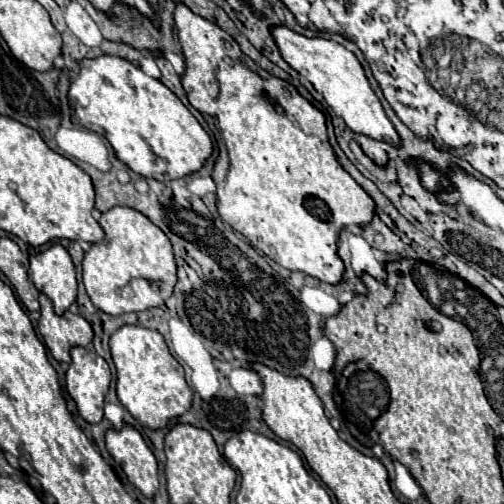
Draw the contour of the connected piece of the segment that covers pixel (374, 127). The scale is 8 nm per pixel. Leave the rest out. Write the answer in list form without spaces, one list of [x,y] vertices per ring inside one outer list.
[[[271,26],[269,30],[271,30],[271,36],[273,36],[283,60],[293,70],[297,70],[303,78],[307,78],[319,94],[323,94],[325,102],[335,110],[337,116],[341,116],[345,120],[345,124],[353,132],[371,136],[375,140],[385,140],[389,144],[399,144],[399,134],[395,132],[393,124],[385,116],[385,110],[383,110],[379,98],[373,94],[369,80],[365,76],[365,70],[353,52],[349,52],[341,44],[325,40],[325,38],[301,36],[285,26]]]

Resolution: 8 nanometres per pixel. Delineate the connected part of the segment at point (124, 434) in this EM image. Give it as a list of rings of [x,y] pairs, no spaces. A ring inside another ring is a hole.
[[[123,424],[119,430],[111,428],[107,432],[107,450],[123,468],[129,482],[135,484],[147,498],[153,498],[159,488],[159,468],[143,436],[129,424]]]

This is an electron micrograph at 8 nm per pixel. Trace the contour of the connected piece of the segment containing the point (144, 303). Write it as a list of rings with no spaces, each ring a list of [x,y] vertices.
[[[113,206],[99,218],[101,228],[105,230],[105,238],[91,246],[91,250],[83,258],[83,284],[85,290],[95,304],[95,308],[103,310],[105,314],[119,316],[125,312],[141,312],[155,306],[161,306],[175,288],[177,282],[177,266],[173,256],[173,246],[169,238],[159,230],[147,216],[141,212],[127,208],[127,206]]]

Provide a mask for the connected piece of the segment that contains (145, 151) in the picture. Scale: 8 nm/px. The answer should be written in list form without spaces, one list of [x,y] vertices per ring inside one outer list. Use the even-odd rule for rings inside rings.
[[[107,54],[93,60],[85,58],[79,74],[71,78],[69,98],[75,112],[73,122],[105,136],[113,146],[115,156],[145,178],[161,182],[185,178],[201,170],[213,154],[209,134],[201,128],[187,106],[165,84],[147,76],[141,68],[123,58]],[[161,130],[167,138],[157,138],[155,142],[165,146],[165,156],[171,156],[171,162],[157,156],[153,150],[151,132],[161,134]]]

